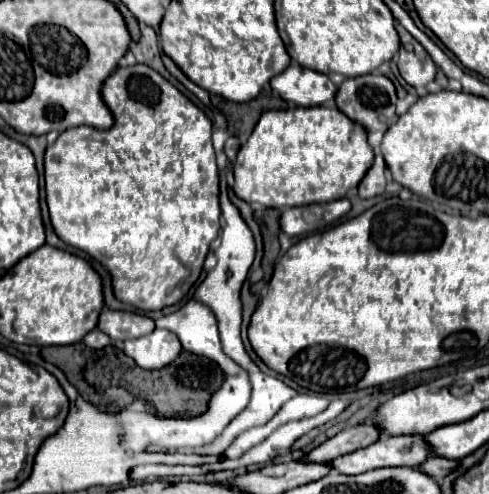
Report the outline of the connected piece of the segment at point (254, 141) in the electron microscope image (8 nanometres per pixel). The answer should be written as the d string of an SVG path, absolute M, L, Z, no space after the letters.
M335 106L269 110L261 114L251 138L237 154L233 190L245 202L259 202L269 208L331 202L359 186L371 160L373 146L367 140L367 130L347 120Z

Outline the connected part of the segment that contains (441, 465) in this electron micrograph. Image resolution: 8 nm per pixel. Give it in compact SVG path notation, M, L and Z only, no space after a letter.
M431 456L427 458L427 462L423 464L423 470L433 476L433 478L445 478L449 472L453 472L459 466L459 460L449 460L443 456Z

